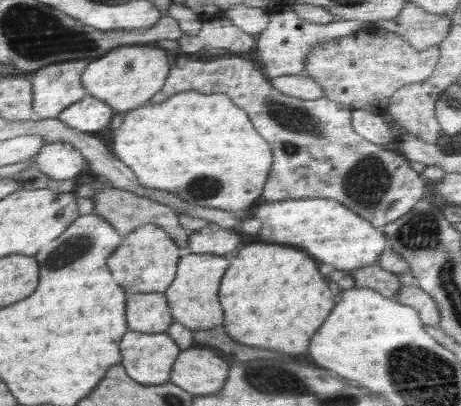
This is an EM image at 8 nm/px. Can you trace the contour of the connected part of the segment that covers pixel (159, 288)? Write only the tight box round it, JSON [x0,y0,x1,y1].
[106,224,183,296]

